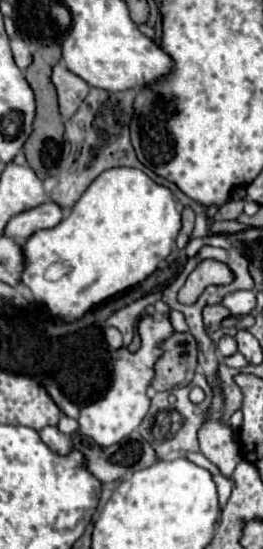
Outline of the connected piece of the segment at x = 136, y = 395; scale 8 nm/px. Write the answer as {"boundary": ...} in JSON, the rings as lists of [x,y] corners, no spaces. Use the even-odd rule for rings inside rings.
{"boundary":[[[167,314],[145,316],[139,322],[139,334],[141,334],[141,348],[135,354],[131,354],[127,348],[121,348],[113,354],[115,356],[115,380],[113,380],[113,386],[107,390],[107,394],[101,400],[81,408],[81,418],[79,418],[81,434],[91,436],[101,446],[117,444],[121,438],[129,436],[141,424],[143,416],[147,414],[149,398],[145,398],[145,390],[153,378],[153,364],[157,356],[161,354],[159,344],[173,334],[169,316]]]}

